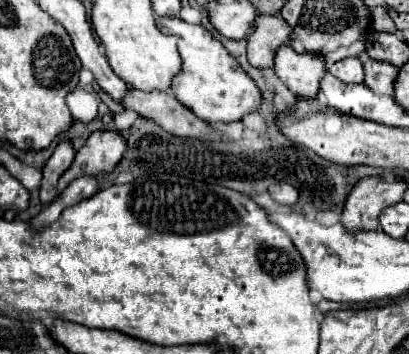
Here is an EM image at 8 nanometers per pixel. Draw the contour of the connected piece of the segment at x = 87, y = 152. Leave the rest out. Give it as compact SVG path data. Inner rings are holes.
M93 132L85 146L75 154L71 168L59 178L59 192L63 192L79 176L101 176L115 170L119 164L127 142L117 132Z

